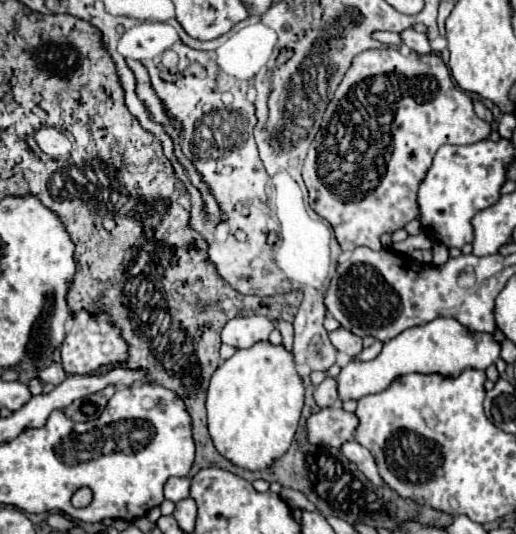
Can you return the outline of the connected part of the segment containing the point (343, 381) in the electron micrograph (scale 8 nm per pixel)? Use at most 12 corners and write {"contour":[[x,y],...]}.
{"contour":[[434,319],[338,375],[342,401],[384,391],[406,371],[458,375],[500,357],[492,335]]}

